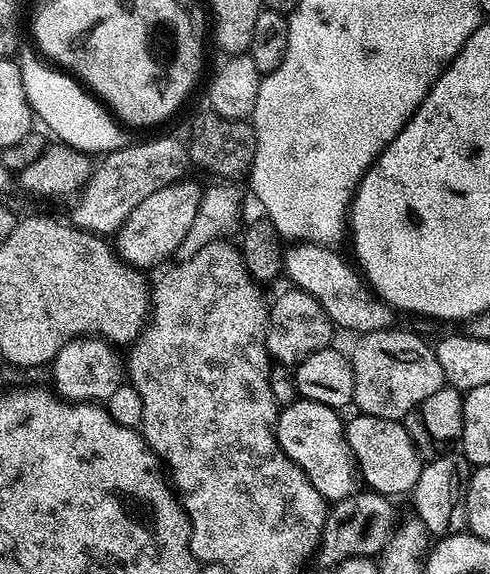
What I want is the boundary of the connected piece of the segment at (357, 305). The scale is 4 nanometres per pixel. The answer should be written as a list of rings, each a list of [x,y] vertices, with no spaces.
[[[290,244],[284,250],[284,276],[289,276],[296,288],[314,297],[338,330],[360,335],[390,328],[394,324],[394,310],[369,289],[358,270],[352,264],[349,266],[337,251],[327,245]]]

